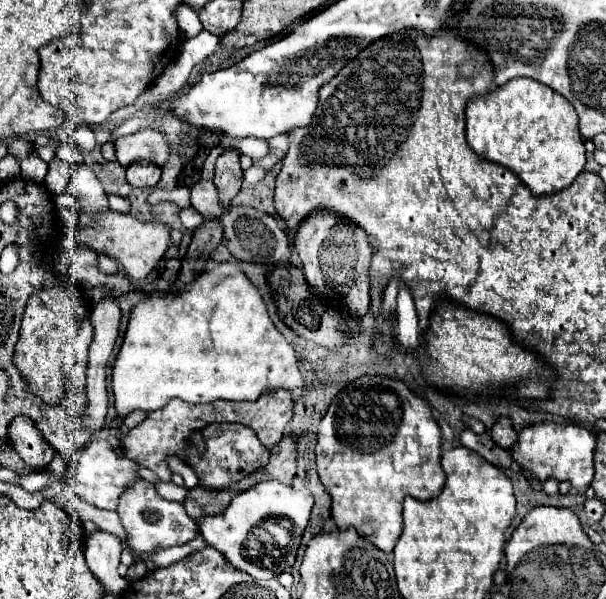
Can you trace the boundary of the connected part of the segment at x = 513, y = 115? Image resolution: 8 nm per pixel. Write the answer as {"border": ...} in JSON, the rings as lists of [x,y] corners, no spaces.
{"border":[[[512,79],[506,85],[492,89],[492,93],[470,97],[466,105],[466,139],[476,155],[504,165],[516,173],[534,195],[556,193],[572,185],[586,163],[586,151],[580,139],[576,111],[556,91],[532,79]]]}

